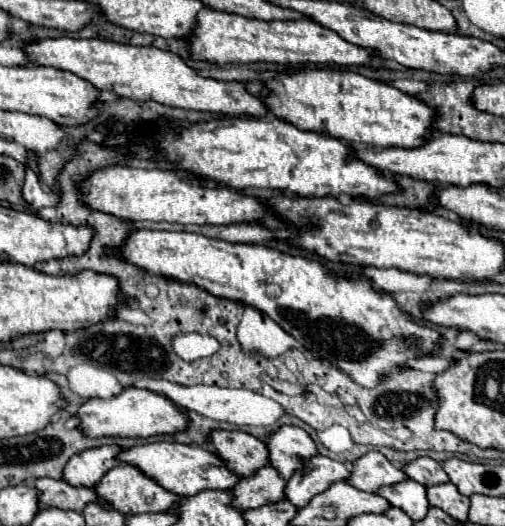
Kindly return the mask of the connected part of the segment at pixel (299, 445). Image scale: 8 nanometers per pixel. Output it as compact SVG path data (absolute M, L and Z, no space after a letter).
M282 425L274 433L266 437L266 449L268 449L268 461L278 471L282 479L288 479L308 455L316 455L316 445L310 439L306 431L300 427Z

